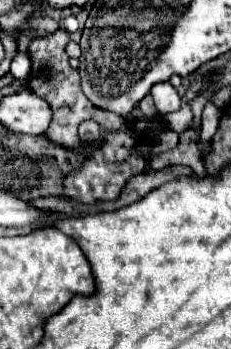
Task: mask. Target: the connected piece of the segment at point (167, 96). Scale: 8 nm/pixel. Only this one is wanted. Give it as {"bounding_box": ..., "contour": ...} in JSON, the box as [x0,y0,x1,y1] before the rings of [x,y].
{"bounding_box":[151,82,181,116],"contour":[[[159,82],[151,88],[151,96],[155,100],[157,112],[159,116],[165,116],[169,112],[175,112],[181,108],[181,98],[177,94],[177,90],[169,84],[169,82]]]}

